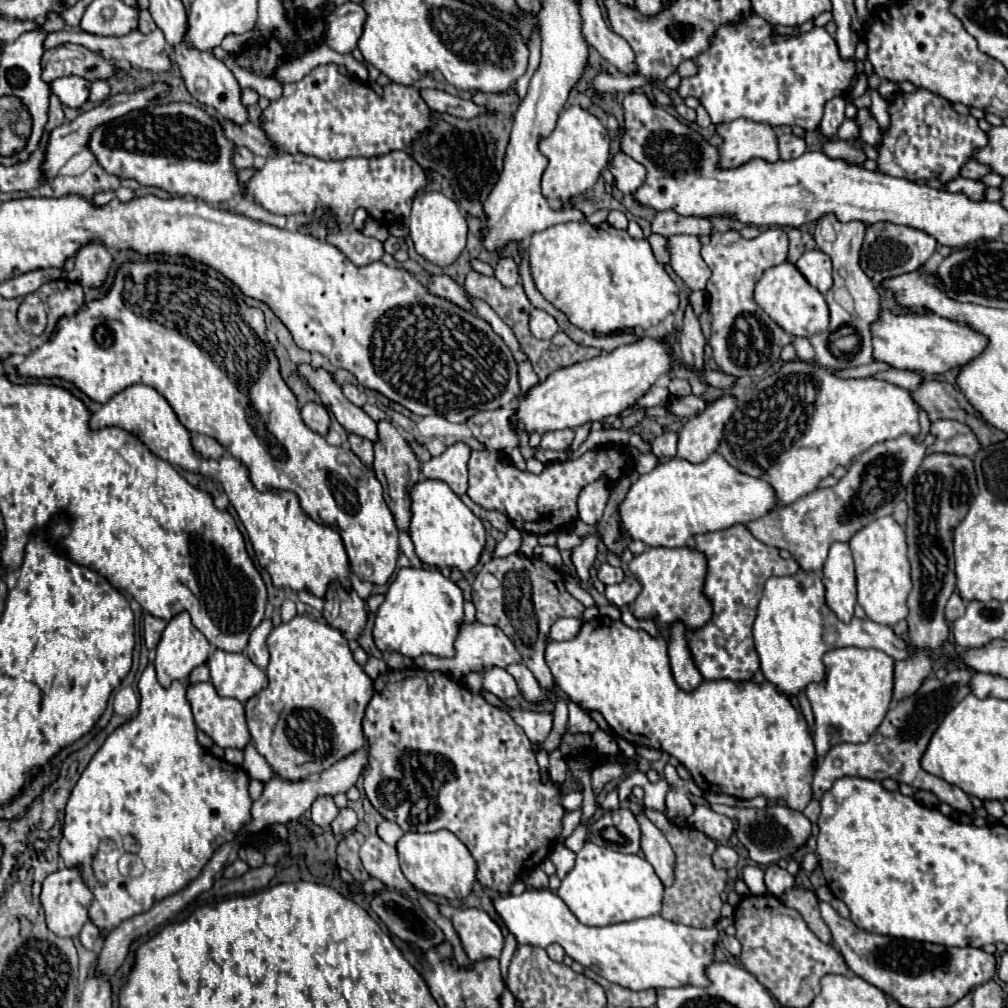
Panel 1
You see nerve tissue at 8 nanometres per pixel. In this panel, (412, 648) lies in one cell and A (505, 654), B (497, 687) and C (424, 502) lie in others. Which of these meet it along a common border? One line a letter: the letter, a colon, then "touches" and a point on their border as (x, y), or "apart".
A: touches (443, 657)
B: apart
C: touches (432, 566)

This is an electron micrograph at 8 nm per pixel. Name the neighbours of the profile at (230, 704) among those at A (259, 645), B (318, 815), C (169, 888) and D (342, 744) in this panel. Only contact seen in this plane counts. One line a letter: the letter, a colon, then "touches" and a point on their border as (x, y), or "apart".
A: apart
B: apart
C: touches (190, 707)
D: touches (246, 723)

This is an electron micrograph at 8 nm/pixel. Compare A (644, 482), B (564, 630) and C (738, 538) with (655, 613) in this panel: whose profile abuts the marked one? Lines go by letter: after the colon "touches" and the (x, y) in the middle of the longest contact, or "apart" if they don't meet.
A: touches (667, 547)
B: apart
C: touches (702, 588)

